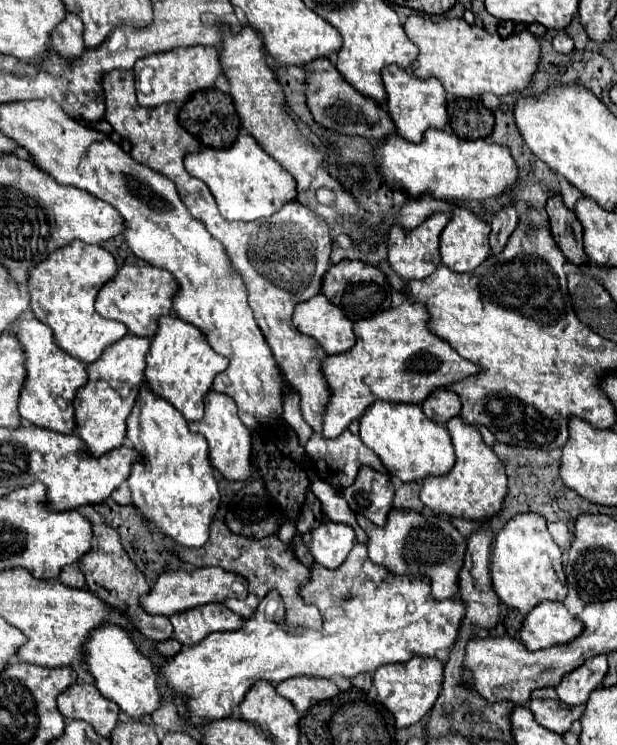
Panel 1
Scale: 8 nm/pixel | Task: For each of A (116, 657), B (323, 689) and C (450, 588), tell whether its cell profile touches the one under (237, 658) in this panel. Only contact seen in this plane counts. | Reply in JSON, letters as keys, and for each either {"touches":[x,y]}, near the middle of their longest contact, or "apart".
{"A":{"touches":[161,695]},"B":{"touches":[304,676]},"C":{"touches":[413,574]}}

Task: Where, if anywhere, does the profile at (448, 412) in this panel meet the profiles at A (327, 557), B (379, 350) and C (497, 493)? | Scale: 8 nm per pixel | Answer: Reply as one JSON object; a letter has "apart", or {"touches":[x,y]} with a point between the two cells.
{"A":"apart","B":{"touches":[433,392]},"C":{"touches":[451,417]}}

